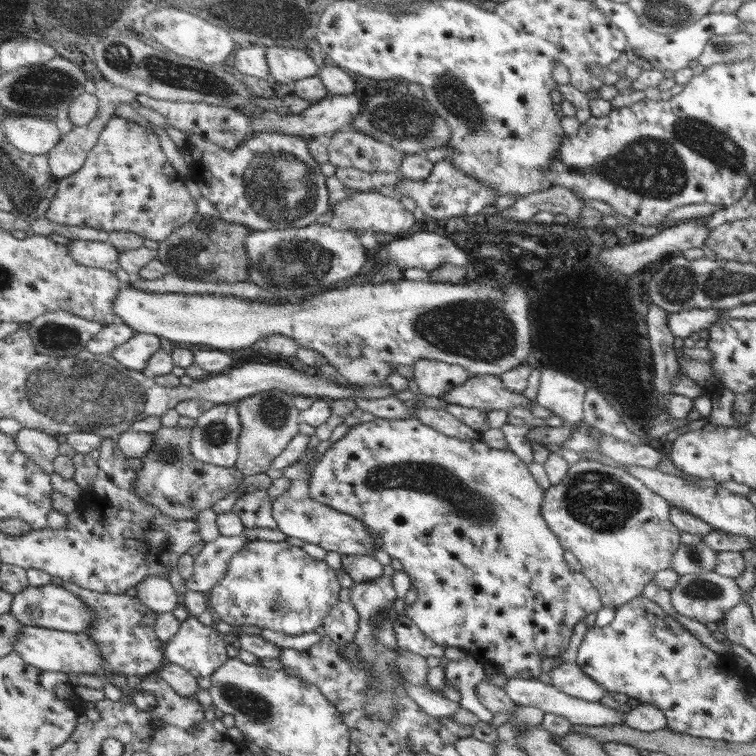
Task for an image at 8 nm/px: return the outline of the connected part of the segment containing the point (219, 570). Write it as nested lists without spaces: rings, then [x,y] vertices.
[[[220,535],[216,540],[205,543],[201,553],[195,557],[195,573],[186,579],[188,590],[210,594],[228,576],[234,556],[244,549],[250,539],[247,536]]]

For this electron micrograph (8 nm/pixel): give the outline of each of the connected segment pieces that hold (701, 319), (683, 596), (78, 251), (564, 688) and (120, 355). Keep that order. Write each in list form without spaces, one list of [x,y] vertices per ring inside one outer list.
[[[694,308],[677,313],[668,314],[668,328],[674,336],[686,338],[692,332],[706,330],[710,324],[720,319],[724,309],[719,308]]]
[[[714,571],[682,575],[669,592],[672,606],[678,614],[702,624],[723,620],[724,613],[745,598],[734,578],[722,576]]]
[[[74,239],[68,247],[78,261],[94,269],[110,269],[116,272],[122,268],[121,252],[111,242]]]
[[[564,663],[554,667],[548,674],[551,686],[559,692],[588,702],[598,702],[609,695],[604,688],[596,685],[584,675],[575,663]]]
[[[138,332],[130,341],[114,350],[116,357],[126,367],[145,372],[152,356],[162,348],[162,337],[147,332]]]

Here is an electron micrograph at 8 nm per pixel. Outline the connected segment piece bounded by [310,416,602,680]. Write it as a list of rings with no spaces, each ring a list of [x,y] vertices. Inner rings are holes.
[[[416,416],[400,420],[377,418],[352,427],[344,438],[332,444],[313,470],[310,489],[314,499],[340,512],[350,513],[362,519],[370,528],[370,533],[376,537],[380,549],[403,563],[405,572],[413,579],[414,588],[418,592],[418,600],[406,607],[405,614],[414,620],[430,639],[445,648],[457,647],[483,665],[494,662],[501,669],[500,673],[507,678],[516,677],[524,680],[540,678],[543,674],[541,657],[562,656],[569,647],[574,625],[590,612],[598,612],[602,608],[598,590],[582,571],[576,572],[568,567],[564,559],[564,548],[560,546],[558,538],[542,518],[540,512],[544,498],[542,486],[538,486],[538,482],[528,472],[527,465],[508,448],[502,450],[490,448],[481,440],[458,440],[431,428]]]

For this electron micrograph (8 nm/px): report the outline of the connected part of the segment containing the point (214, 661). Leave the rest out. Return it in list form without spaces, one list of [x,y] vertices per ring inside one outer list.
[[[190,617],[181,624],[181,630],[165,646],[169,663],[186,668],[192,675],[211,678],[230,660],[229,643],[220,638],[212,625],[202,624],[198,617]]]

